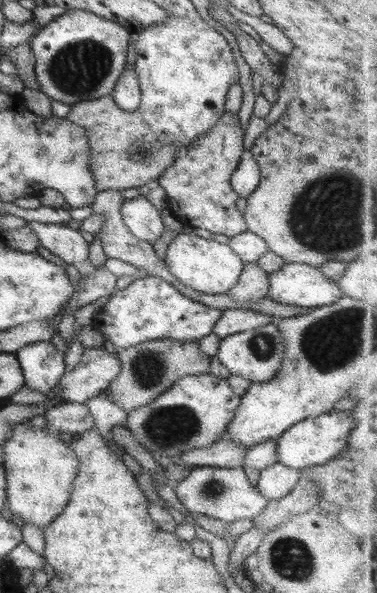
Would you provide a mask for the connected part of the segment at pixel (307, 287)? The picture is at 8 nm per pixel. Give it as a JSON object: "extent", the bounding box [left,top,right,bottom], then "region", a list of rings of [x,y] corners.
{"extent":[267,263,343,308],"region":[[[284,263],[280,270],[269,273],[269,282],[267,297],[290,306],[320,308],[343,297],[336,281],[324,276],[319,267],[304,263]]]}

